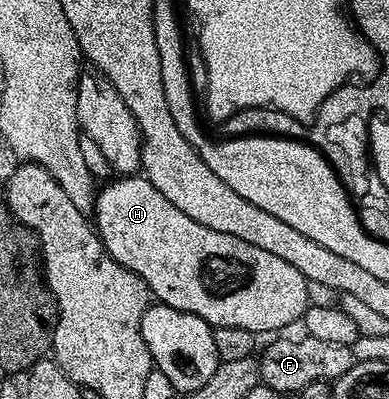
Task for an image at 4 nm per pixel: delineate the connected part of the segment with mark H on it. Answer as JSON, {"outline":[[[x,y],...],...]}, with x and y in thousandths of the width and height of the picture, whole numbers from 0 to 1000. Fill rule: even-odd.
{"outline":[[[308,439],[296,449],[301,454],[283,456],[270,474],[265,466],[247,486],[242,571],[257,586],[257,607],[272,619],[278,637],[303,659],[314,659],[314,669],[344,679],[344,689],[368,699],[380,712],[383,737],[409,762],[434,764],[458,779],[478,779],[488,789],[509,789],[532,815],[548,820],[560,815],[571,820],[632,820],[632,830],[661,840],[699,835],[707,825],[730,825],[738,815],[756,812],[758,805],[763,812],[779,797],[794,762],[787,739],[792,702],[776,689],[776,679],[746,669],[746,659],[715,649],[715,639],[694,639],[694,629],[674,629],[674,619],[653,619],[653,609],[632,609],[632,599],[612,599],[612,589],[581,589],[581,579],[550,579],[540,569],[519,569],[519,559],[488,549],[488,539],[478,539],[478,529],[458,529],[458,519],[447,519],[447,509],[437,509],[437,499],[427,499],[427,489],[416,489],[416,479],[406,479],[406,469],[396,469],[396,459],[386,459],[378,444],[368,439]]]}

